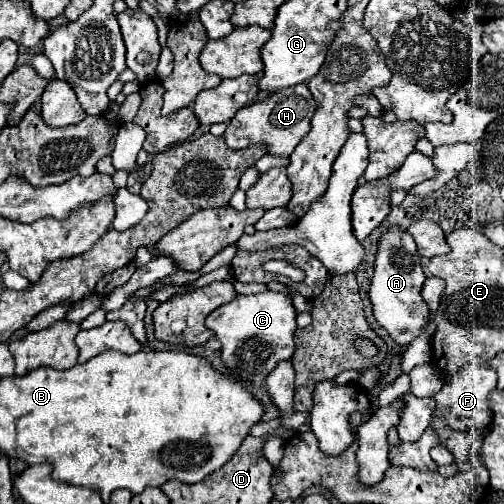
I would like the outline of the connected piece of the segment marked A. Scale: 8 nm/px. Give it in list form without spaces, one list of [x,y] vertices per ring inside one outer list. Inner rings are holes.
[[[399,225],[389,227],[381,235],[369,297],[373,303],[373,315],[375,315],[377,323],[383,329],[387,329],[387,333],[399,345],[411,343],[415,337],[423,335],[429,327],[429,307],[421,297],[421,287],[425,281],[425,275],[423,275],[419,259],[421,257],[417,253],[415,241]]]

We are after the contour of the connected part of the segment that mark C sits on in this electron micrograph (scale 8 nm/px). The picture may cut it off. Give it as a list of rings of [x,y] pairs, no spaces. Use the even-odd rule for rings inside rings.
[[[257,293],[257,295],[237,295],[231,303],[215,309],[205,325],[221,341],[221,361],[231,371],[231,375],[241,383],[261,385],[273,367],[293,355],[293,333],[297,329],[295,309],[287,295],[283,293]]]

